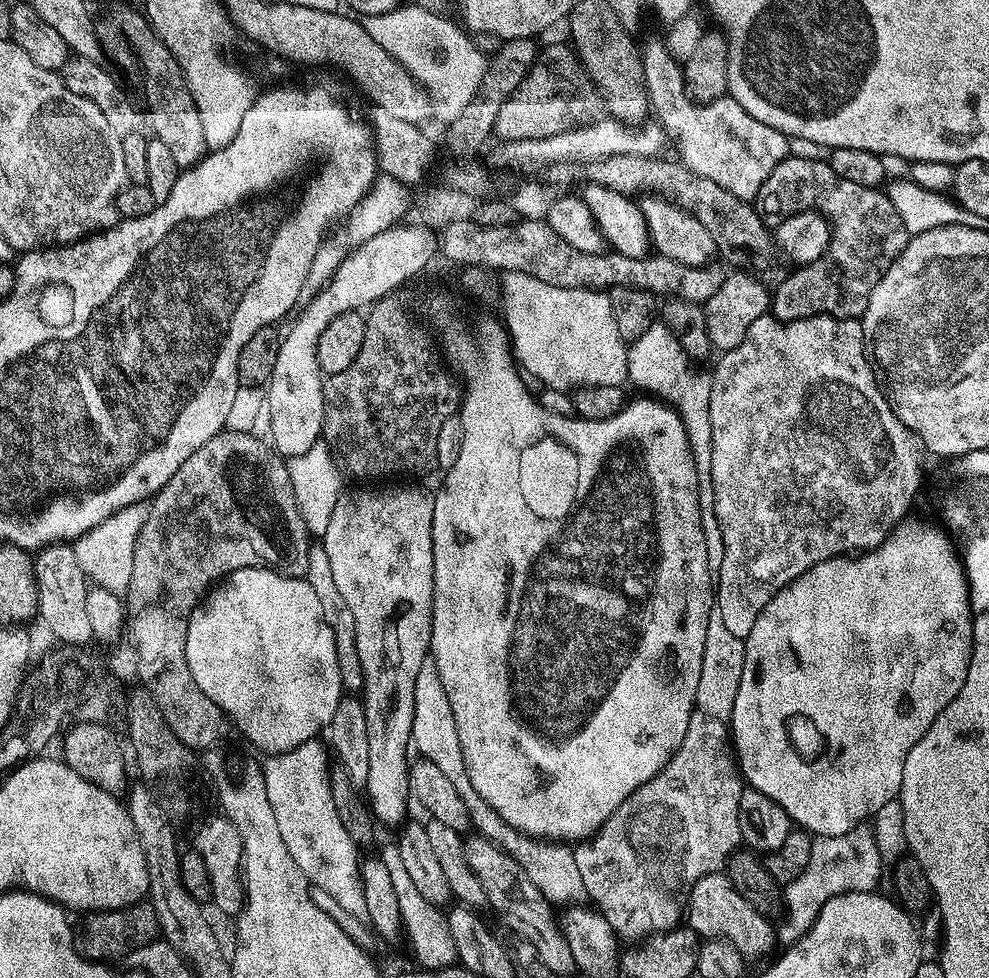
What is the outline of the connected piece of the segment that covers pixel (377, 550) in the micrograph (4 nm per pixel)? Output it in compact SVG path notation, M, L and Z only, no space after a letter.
M396 482L396 483L393 483L393 484L396 484L396 485L394 485L394 486L393 486L393 488L384 488L384 487L388 487L388 486L356 486L356 487L360 487L360 488L352 488L352 489L350 489L350 490L349 490L349 492L348 492L348 489L347 489L347 490L344 490L344 491L341 491L341 493L340 493L340 497L339 497L339 498L338 498L338 502L334 502L334 510L333 510L333 513L332 513L332 514L331 514L331 515L330 515L330 522L328 522L328 523L327 523L327 525L326 525L326 530L325 530L325 531L324 531L324 535L323 535L323 537L322 537L322 547L323 547L323 548L324 548L324 549L325 549L325 550L326 550L326 558L330 558L330 571L331 571L331 573L333 573L333 574L334 574L334 583L336 583L336 585L337 585L337 586L338 586L338 594L342 594L342 599L343 599L343 600L345 600L345 602L346 602L346 607L347 607L347 608L348 608L348 609L350 609L350 614L354 614L354 634L355 634L355 635L356 635L356 646L357 646L357 648L358 648L358 662L359 662L359 663L360 663L360 665L361 665L361 666L362 666L362 678L363 678L363 679L364 679L364 686L363 686L363 689L362 689L362 697L363 697L363 696L364 696L364 698L362 698L362 705L363 705L363 708L364 708L364 718L365 718L365 720L366 720L366 754L367 754L367 755L368 755L368 757L369 757L369 758L370 758L370 768L369 768L369 769L370 769L370 770L375 770L375 771L376 771L376 772L401 772L401 774L403 774L403 776L407 776L407 774L408 774L408 765L409 765L409 763L410 763L410 755L409 755L409 756L408 756L408 748L409 748L409 752L410 752L410 745L411 745L411 744L412 744L412 722L413 722L413 720L414 720L414 682L416 682L416 681L417 681L417 680L418 680L418 670L419 670L419 669L420 669L420 667L422 667L422 666L423 666L423 664L425 664L425 663L426 663L426 661L427 661L427 660L428 660L428 659L429 659L429 656L430 656L430 645L431 645L431 643L432 643L432 599L433 599L433 598L434 598L434 538L433 538L433 537L432 537L432 527L433 527L433 526L434 526L434 506L433 506L433 505L432 505L432 501L433 501L433 497L432 497L432 496L431 496L431 495L429 495L429 496L427 496L427 494L426 494L426 493L424 493L424 492L423 492L423 490L422 490L422 489L420 489L420 488L411 488L411 486L410 486L410 485L408 485L408 484L411 484L411 483L408 483L408 482Z

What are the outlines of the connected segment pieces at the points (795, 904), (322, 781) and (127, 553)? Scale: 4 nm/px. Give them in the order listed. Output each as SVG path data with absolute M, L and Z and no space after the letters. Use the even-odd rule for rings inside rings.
M856 825L844 835L815 837L806 866L793 880L783 885L789 922L799 926L811 924L820 912L820 905L837 892L873 891L878 886L881 866L882 861L869 825Z
M319 739L307 740L305 744L298 746L294 750L272 754L265 759L268 761L262 764L262 771L264 773L264 781L266 782L266 798L270 798L270 807L274 810L274 819L278 821L278 830L282 833L282 842L286 842L286 850L290 850L290 858L294 858L294 862L298 862L298 870L302 870L302 874L308 879L309 885L323 889L324 892L329 893L347 913L364 918L367 917L368 910L366 908L366 894L364 893L364 887L360 881L360 860L358 855L356 856L358 845L350 838L350 834L346 834L346 830L338 818L338 810L334 810L334 802L330 798L330 786L328 785L328 773L330 771L328 756L330 760L330 752L323 743L321 743L322 745L320 745L320 743L321 741Z
M143 503L126 506L110 518L106 518L98 526L94 526L71 545L78 558L78 566L82 566L85 577L95 587L110 590L119 597L127 593L130 586L130 570L133 566L134 542L138 542L145 511Z

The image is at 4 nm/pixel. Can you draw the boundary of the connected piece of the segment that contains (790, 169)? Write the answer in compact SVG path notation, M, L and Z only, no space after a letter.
M790 154L774 170L758 190L754 207L762 216L764 213L777 216L780 212L789 212L791 216L798 212L818 212L830 225L828 246L817 260L797 267L770 296L771 313L778 320L797 320L803 316L837 316L839 320L854 320L863 317L870 294L874 290L884 272L892 265L898 253L908 245L910 233L898 218L898 210L894 210L894 202L890 202L887 191L870 186L858 186L858 182L850 182L838 175L823 159L807 160L804 156Z

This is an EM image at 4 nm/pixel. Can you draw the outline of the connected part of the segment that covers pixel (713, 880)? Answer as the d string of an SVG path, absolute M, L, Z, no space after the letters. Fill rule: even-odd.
M723 871L711 872L698 878L691 884L686 893L687 927L700 938L728 940L744 958L764 956L772 948L772 926L764 916L765 913L761 909L753 906L746 898L742 898L742 894L738 894L738 890L734 890L734 886L728 881L728 877Z

